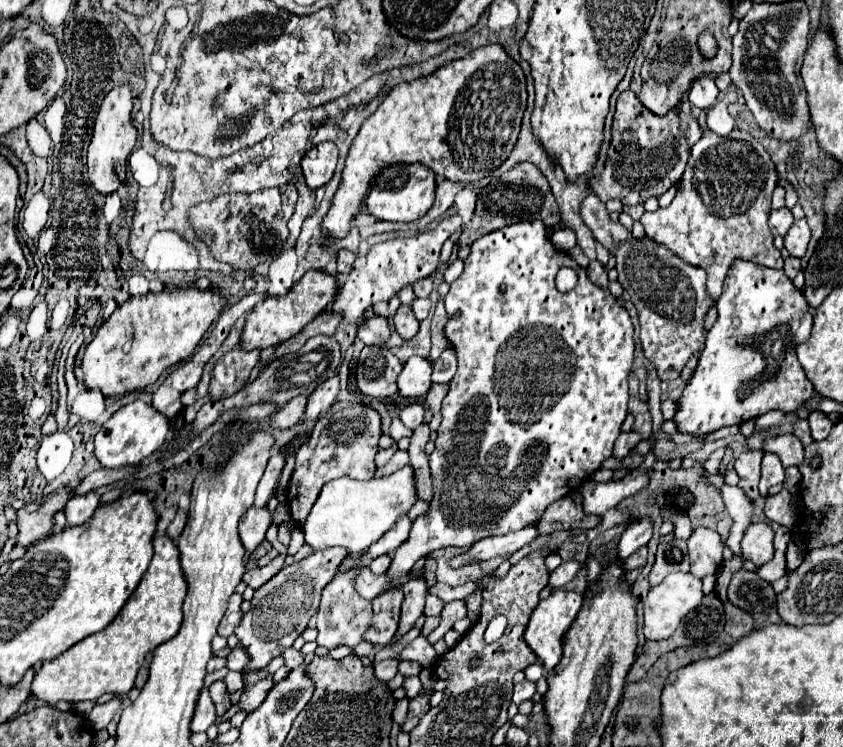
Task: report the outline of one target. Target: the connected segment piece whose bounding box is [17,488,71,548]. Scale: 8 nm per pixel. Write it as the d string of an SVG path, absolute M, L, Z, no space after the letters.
M69 488L55 490L53 494L45 496L41 502L25 504L17 510L17 546L31 546L41 538L47 538L53 526L53 514L63 510L67 500L71 498Z

